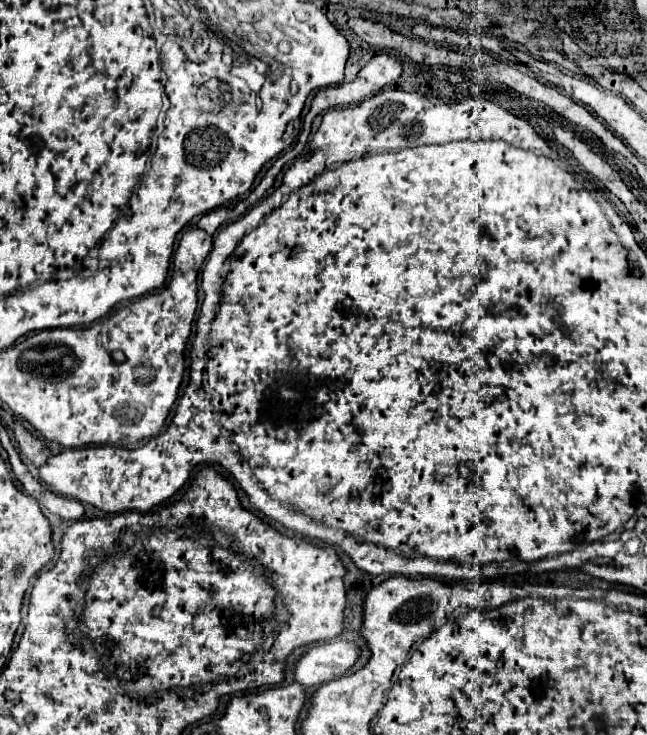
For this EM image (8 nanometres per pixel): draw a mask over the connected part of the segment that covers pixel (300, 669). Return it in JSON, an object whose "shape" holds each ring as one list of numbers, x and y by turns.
{"shape":[[352,642,318,644,306,650,294,664,294,682,316,686,340,678,358,658,358,648]]}

